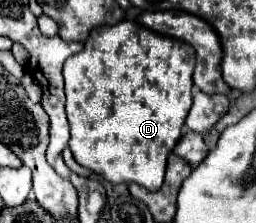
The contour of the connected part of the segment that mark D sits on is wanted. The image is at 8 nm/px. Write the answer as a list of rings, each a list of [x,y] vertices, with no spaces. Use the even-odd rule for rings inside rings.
[[[122,21],[94,29],[84,49],[64,63],[66,115],[70,121],[70,149],[74,159],[108,183],[138,183],[158,191],[164,183],[166,159],[182,137],[186,115],[192,107],[192,73],[196,53],[184,41],[158,35],[140,23]]]

